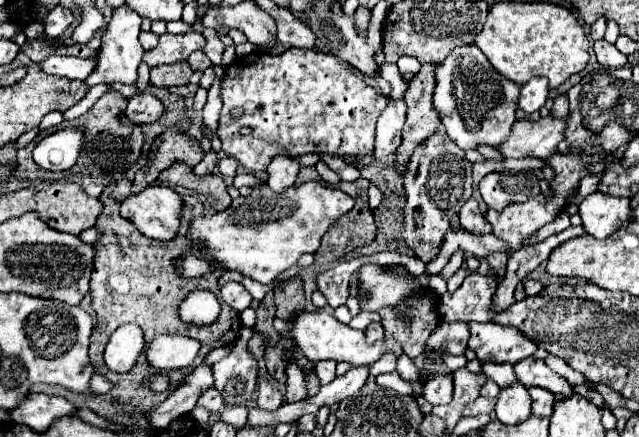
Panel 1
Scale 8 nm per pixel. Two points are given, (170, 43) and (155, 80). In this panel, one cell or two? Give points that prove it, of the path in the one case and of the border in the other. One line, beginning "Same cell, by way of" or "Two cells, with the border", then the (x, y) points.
Two cells, with the border (151, 69), (154, 69), (156, 66), (170, 65), (176, 64), (176, 62), (187, 61)

